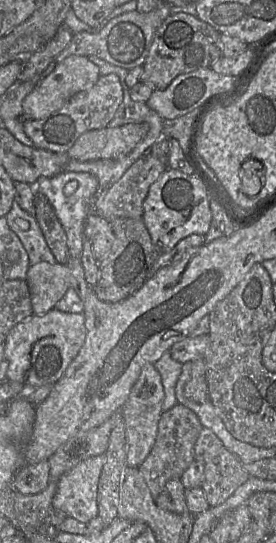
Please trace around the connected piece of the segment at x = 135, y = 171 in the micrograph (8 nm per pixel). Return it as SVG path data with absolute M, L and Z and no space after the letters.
M143 155L116 183L100 190L93 201L93 211L107 220L116 218L143 219L143 203L149 188L167 168L167 162L161 162L153 156Z

